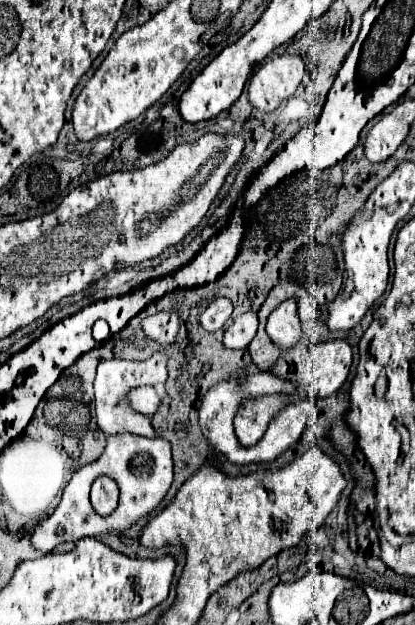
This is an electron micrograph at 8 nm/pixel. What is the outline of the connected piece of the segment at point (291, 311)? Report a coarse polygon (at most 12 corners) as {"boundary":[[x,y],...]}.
{"boundary":[[282,301],[266,321],[266,333],[282,349],[300,341],[298,301]]}

